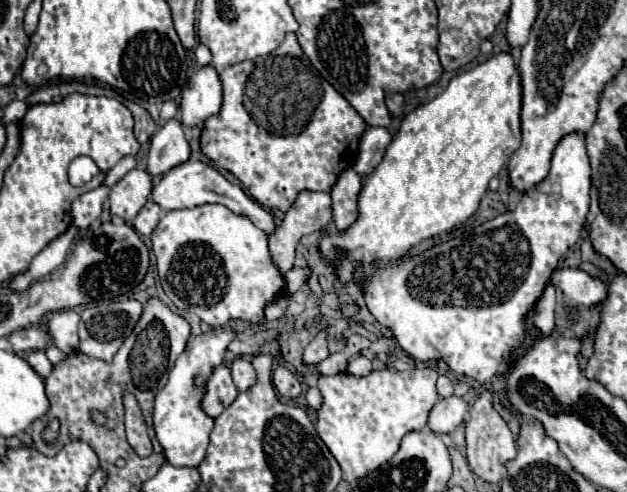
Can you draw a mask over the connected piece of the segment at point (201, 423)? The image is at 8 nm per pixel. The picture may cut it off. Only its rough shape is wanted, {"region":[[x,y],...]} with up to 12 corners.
{"region":[[235,331],[191,337],[155,395],[167,461],[197,467],[213,419],[201,395]]}

